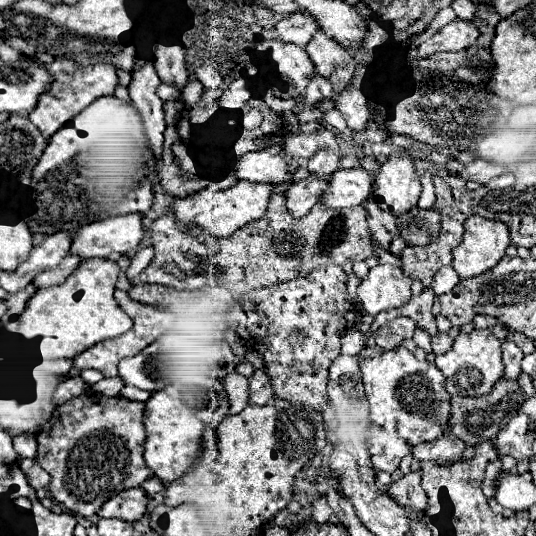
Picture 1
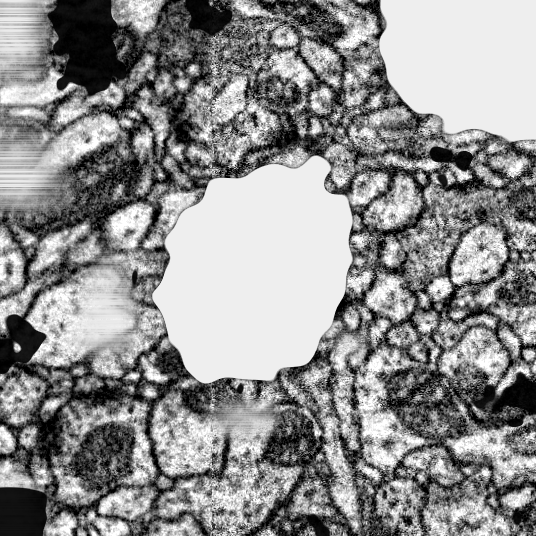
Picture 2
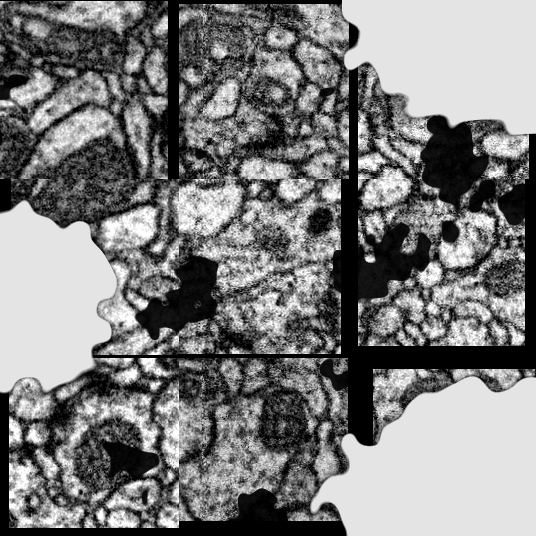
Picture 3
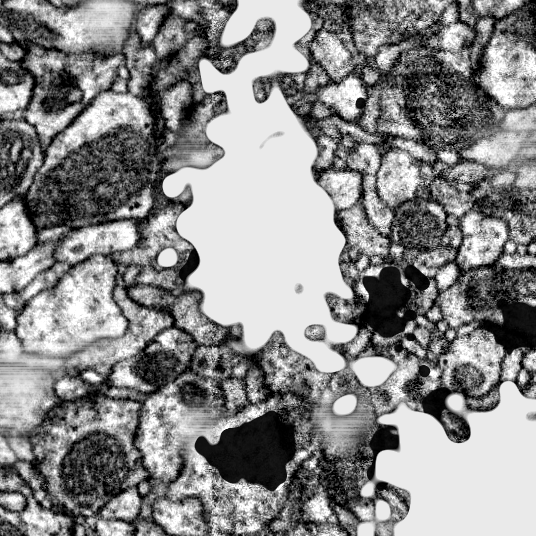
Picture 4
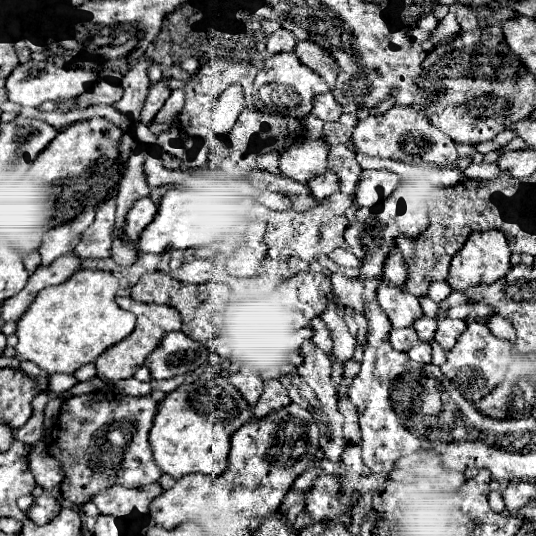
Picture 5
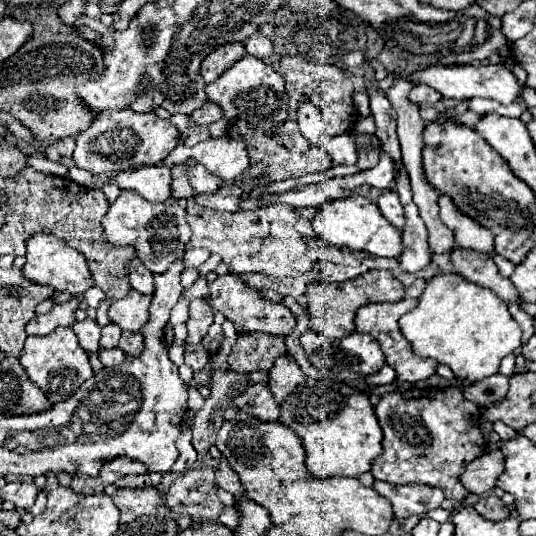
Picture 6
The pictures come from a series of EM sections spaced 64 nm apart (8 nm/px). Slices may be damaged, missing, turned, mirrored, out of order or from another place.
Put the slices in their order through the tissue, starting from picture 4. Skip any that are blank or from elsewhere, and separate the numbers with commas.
4, 1, 3, 2, 5, 6

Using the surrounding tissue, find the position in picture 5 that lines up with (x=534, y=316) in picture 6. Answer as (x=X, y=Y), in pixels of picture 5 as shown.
(x=1, y=316)

